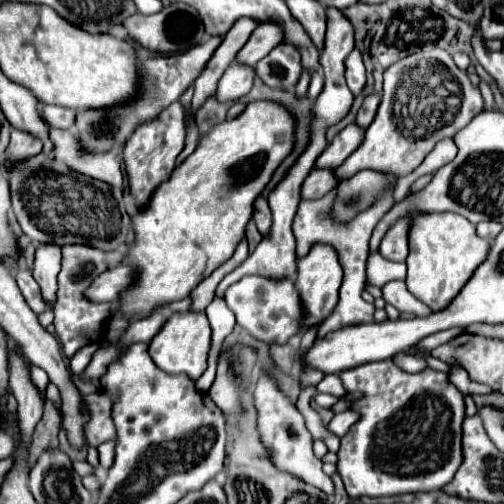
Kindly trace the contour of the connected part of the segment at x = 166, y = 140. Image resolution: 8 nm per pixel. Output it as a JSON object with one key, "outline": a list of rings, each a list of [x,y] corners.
{"outline":[[[174,101],[170,107],[162,109],[154,119],[136,127],[136,131],[126,141],[124,165],[126,165],[126,175],[128,175],[128,189],[130,189],[130,195],[134,197],[134,207],[138,211],[146,207],[146,203],[150,201],[150,195],[154,195],[158,185],[170,179],[176,157],[184,149],[184,137],[186,137],[184,107]]]}

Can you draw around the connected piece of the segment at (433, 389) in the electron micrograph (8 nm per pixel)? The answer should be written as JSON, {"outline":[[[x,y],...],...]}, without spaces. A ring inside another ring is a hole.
{"outline":[[[392,359],[366,363],[354,369],[346,369],[340,373],[340,379],[348,393],[360,391],[364,397],[358,399],[352,409],[360,413],[360,421],[350,427],[350,431],[342,437],[342,445],[338,451],[338,473],[344,481],[346,493],[350,501],[368,495],[400,495],[400,493],[418,493],[440,489],[450,479],[454,479],[454,471],[458,471],[462,463],[462,421],[464,421],[464,397],[462,393],[448,381],[448,375],[426,369],[422,373],[406,373]]]}

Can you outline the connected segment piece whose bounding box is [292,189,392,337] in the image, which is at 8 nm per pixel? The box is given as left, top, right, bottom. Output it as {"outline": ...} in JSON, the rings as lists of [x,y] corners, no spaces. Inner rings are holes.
{"outline":[[[336,189],[330,191],[328,195],[324,195],[322,199],[306,199],[300,203],[298,207],[298,213],[294,217],[294,237],[296,237],[296,255],[298,257],[304,257],[310,249],[310,245],[316,245],[316,243],[326,243],[330,247],[336,249],[338,253],[338,259],[340,259],[340,265],[344,269],[344,281],[339,291],[339,301],[336,305],[336,309],[332,311],[332,315],[318,327],[318,337],[324,337],[326,333],[330,331],[338,331],[342,327],[348,327],[348,325],[358,325],[358,323],[370,323],[374,321],[374,305],[366,303],[362,299],[362,291],[364,291],[364,283],[366,283],[366,259],[368,259],[368,241],[370,241],[370,235],[376,227],[376,223],[392,209],[392,193],[390,195],[382,195],[382,199],[378,199],[368,211],[360,213],[352,223],[348,225],[342,225],[342,223],[334,223],[330,221],[328,213],[330,213],[330,205],[334,201],[334,195],[336,195]]]}

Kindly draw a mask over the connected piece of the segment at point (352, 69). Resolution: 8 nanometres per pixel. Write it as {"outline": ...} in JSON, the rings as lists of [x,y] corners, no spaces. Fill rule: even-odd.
{"outline":[[[354,49],[346,57],[346,81],[348,81],[348,87],[354,95],[358,95],[366,83],[366,69],[362,63],[362,53],[358,49]]]}

